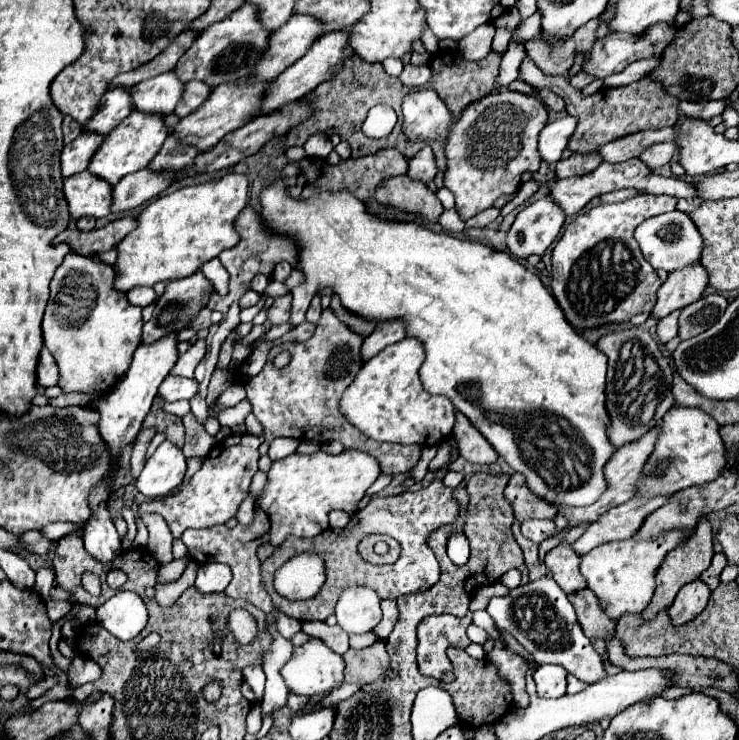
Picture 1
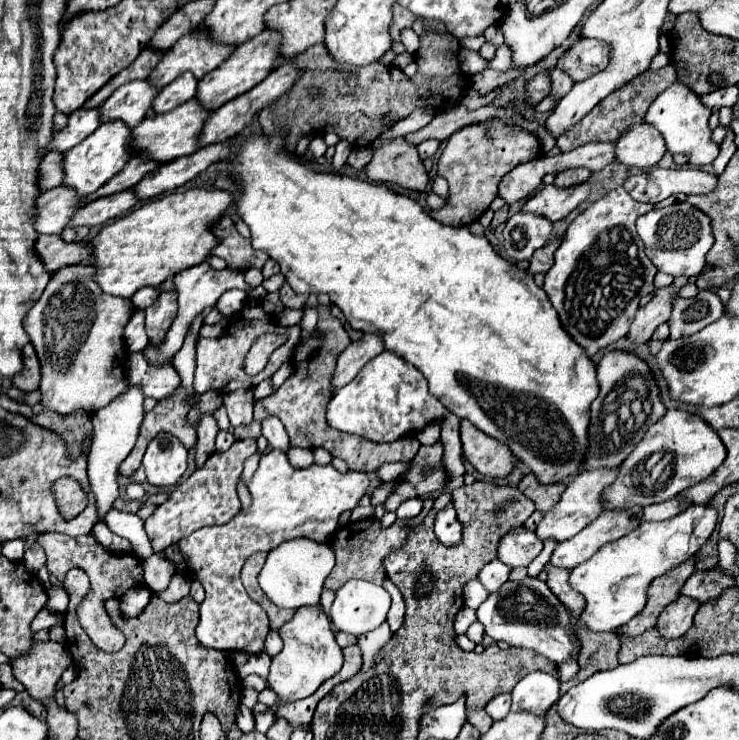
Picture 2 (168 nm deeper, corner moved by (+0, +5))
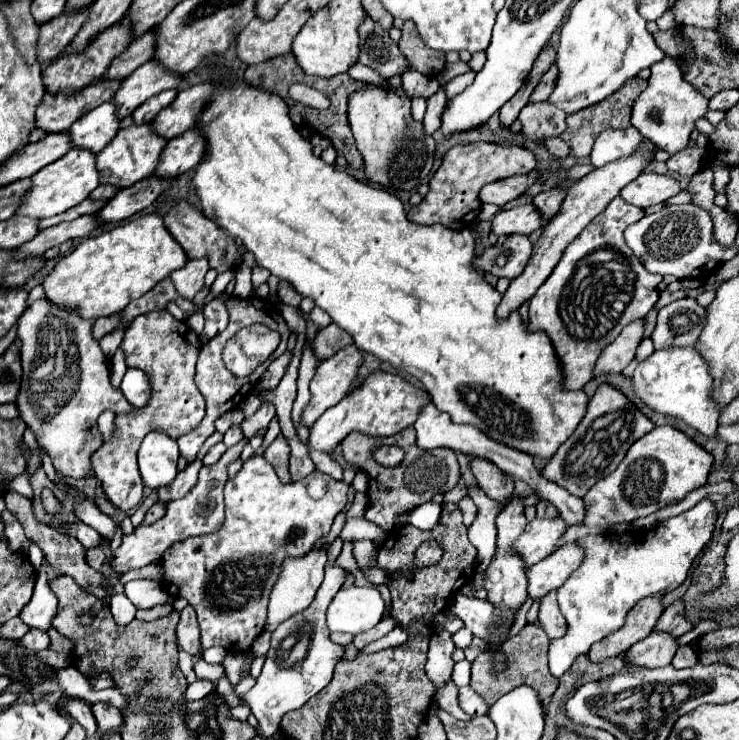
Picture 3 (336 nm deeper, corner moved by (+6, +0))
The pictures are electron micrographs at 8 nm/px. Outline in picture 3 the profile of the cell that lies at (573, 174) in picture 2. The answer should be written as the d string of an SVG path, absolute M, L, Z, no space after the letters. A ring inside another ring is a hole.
M556 187L556 189L542 191L540 195L536 195L536 197L532 199L532 203L536 203L534 207L540 211L542 219L552 219L552 217L558 213L564 197L566 197L566 189Z

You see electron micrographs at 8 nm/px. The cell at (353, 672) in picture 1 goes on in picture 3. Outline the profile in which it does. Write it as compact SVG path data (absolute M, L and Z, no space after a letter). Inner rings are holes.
M331 633L330 638L333 642L342 645L346 649L346 657L344 659L352 659L358 651L354 649L352 643L353 636L347 633Z

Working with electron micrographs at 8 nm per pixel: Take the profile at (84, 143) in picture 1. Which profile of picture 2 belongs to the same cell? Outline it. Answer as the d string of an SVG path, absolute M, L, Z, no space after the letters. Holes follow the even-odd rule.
M48 152L38 168L38 184L42 190L50 190L52 186L62 184L64 180L64 154L62 152Z

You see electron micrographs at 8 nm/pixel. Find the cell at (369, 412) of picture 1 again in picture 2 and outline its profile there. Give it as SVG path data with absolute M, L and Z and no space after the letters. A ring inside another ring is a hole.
M384 350L372 358L348 386L342 386L334 394L326 418L336 430L358 434L374 442L394 442L418 434L428 424L440 422L446 414L446 406L428 392L428 382L422 372L404 362L396 352Z

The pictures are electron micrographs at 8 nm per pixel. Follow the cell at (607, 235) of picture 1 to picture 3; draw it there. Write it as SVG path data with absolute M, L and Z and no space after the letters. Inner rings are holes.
M616 197L606 211L602 211L564 251L560 263L552 271L552 275L544 281L544 285L536 291L536 295L530 299L528 305L528 331L544 331L552 347L556 351L556 357L562 367L562 387L568 391L582 389L592 379L592 367L600 355L600 351L612 343L620 331L636 321L646 317L646 313L656 305L658 301L658 283L662 281L662 275L654 275L644 269L640 259L632 253L632 249L624 241L624 229L638 219L644 217L644 211L640 207L634 207L626 203L622 197Z

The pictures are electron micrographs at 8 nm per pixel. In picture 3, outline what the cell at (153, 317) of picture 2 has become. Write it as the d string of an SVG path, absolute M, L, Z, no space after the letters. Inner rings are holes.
M152 311L148 315L140 315L124 333L120 349L124 351L126 365L142 369L148 375L152 397L135 414L117 415L114 437L106 441L96 451L96 455L92 455L96 479L100 479L106 499L120 511L130 511L142 501L144 483L136 463L136 453L142 439L152 431L162 431L172 439L178 439L180 435L192 431L205 416L205 399L194 382L195 365L201 346L199 336L188 339L188 327L176 321L168 311Z

